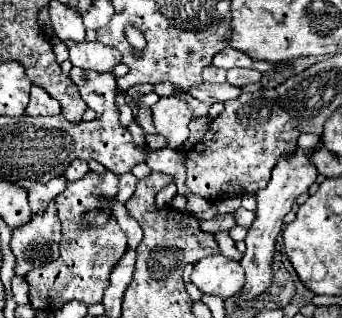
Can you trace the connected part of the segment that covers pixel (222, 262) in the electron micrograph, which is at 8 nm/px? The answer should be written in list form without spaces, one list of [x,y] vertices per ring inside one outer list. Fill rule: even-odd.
[[[216,254],[196,262],[190,280],[206,294],[228,298],[242,290],[244,270],[238,260]]]

